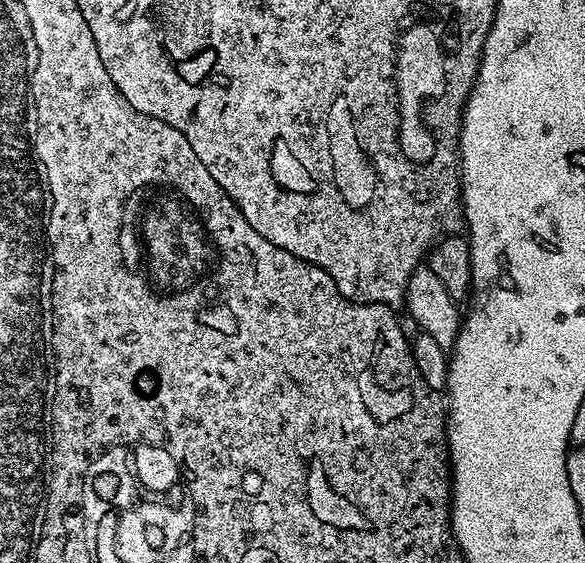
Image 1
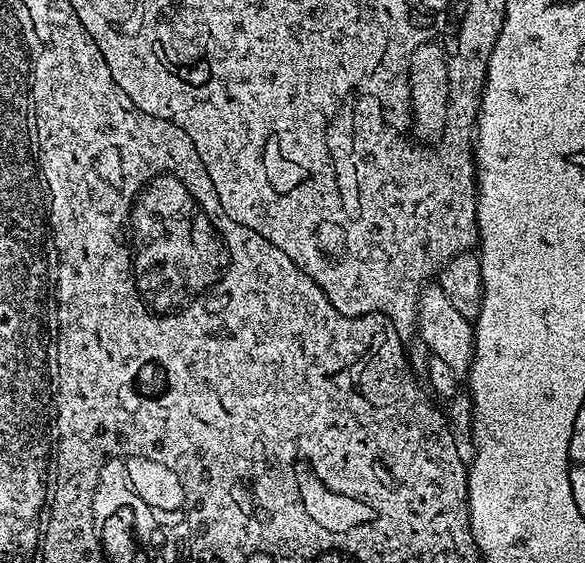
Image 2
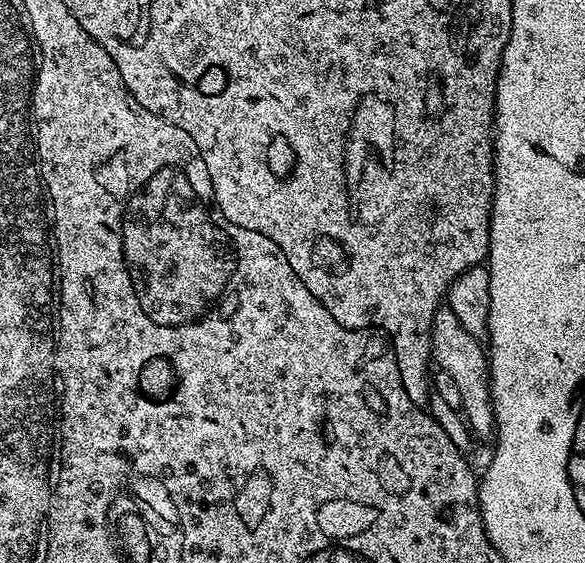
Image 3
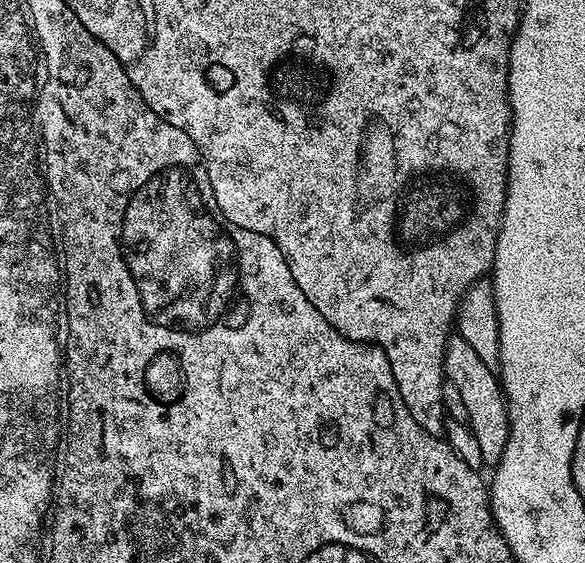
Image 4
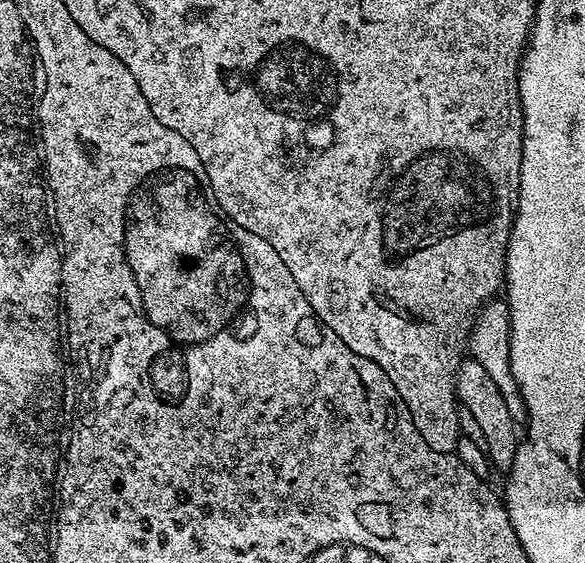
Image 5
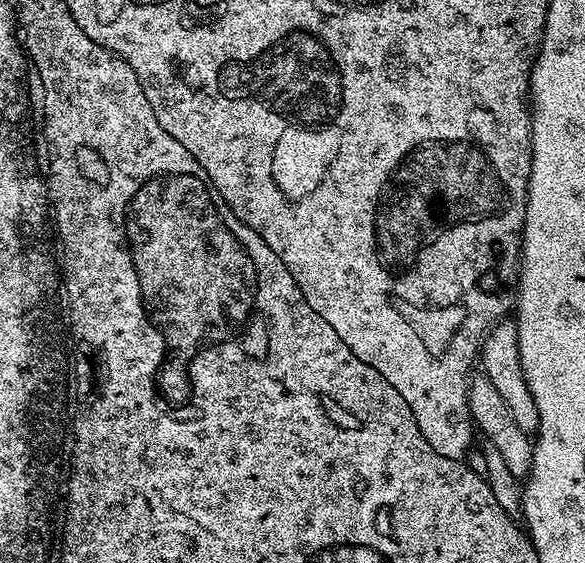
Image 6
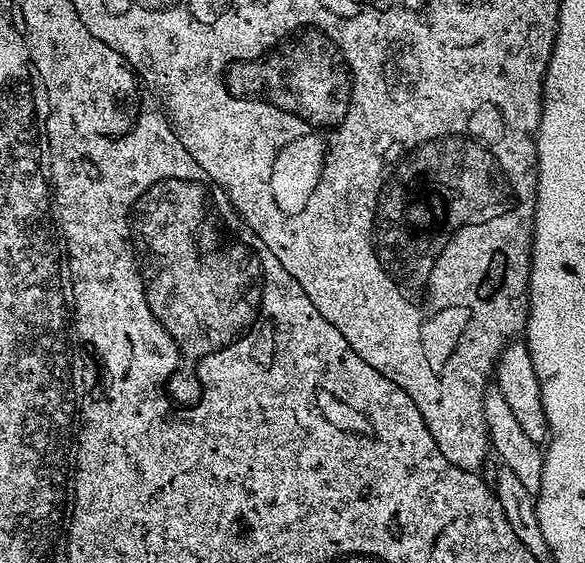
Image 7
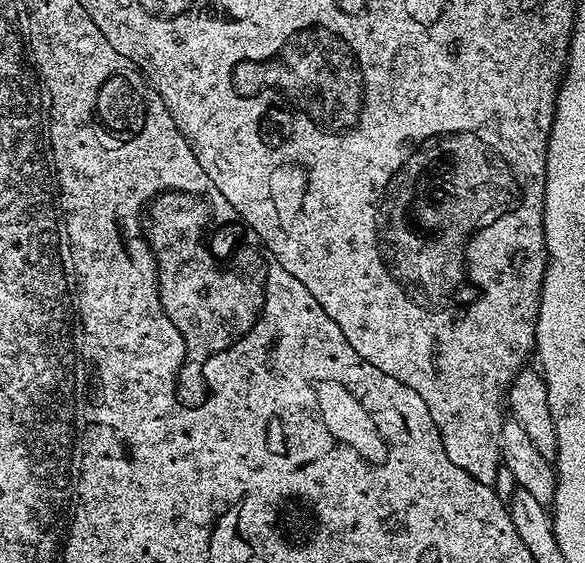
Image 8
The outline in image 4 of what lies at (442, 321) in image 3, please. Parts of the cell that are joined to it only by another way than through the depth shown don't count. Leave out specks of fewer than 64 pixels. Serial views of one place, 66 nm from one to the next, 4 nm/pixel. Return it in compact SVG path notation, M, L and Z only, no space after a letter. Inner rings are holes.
M458 334L448 337L446 354L444 355L444 379L458 390L468 415L467 427L472 428L472 436L476 439L476 448L480 456L489 466L499 464L506 450L506 442L510 438L510 422L508 421L508 402L504 399L504 389L500 377Z

